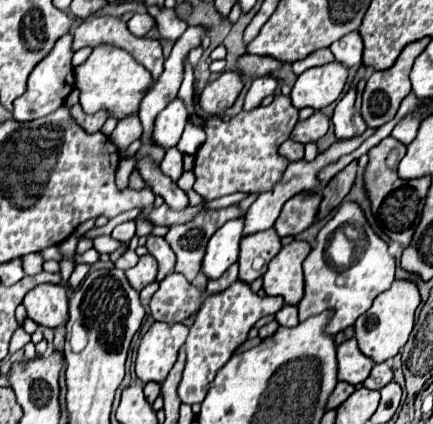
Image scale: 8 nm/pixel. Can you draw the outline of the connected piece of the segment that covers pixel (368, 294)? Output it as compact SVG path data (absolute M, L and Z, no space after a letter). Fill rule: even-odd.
M347 201L347 203L343 203L337 209L337 213L319 231L315 249L311 249L311 253L303 261L303 275L305 275L305 297L301 299L301 303L297 307L299 309L299 321L305 321L309 315L333 309L333 317L329 319L327 327L325 327L325 333L331 335L331 337L335 337L339 331L351 327L357 321L357 317L363 315L371 307L373 299L379 293L383 293L383 291L387 291L391 287L393 277L395 277L395 259L389 255L387 243L381 241L371 231L371 227L367 225L367 221L365 221L363 211L359 209L359 205ZM343 225L353 225L357 229L363 229L367 233L367 241L369 243L367 243L367 249L361 255L361 259L355 265L351 265L349 269L345 269L345 271L339 273L337 269L333 269L331 265L327 265L327 261L325 261L325 247L327 247L333 231L337 227L343 227Z

